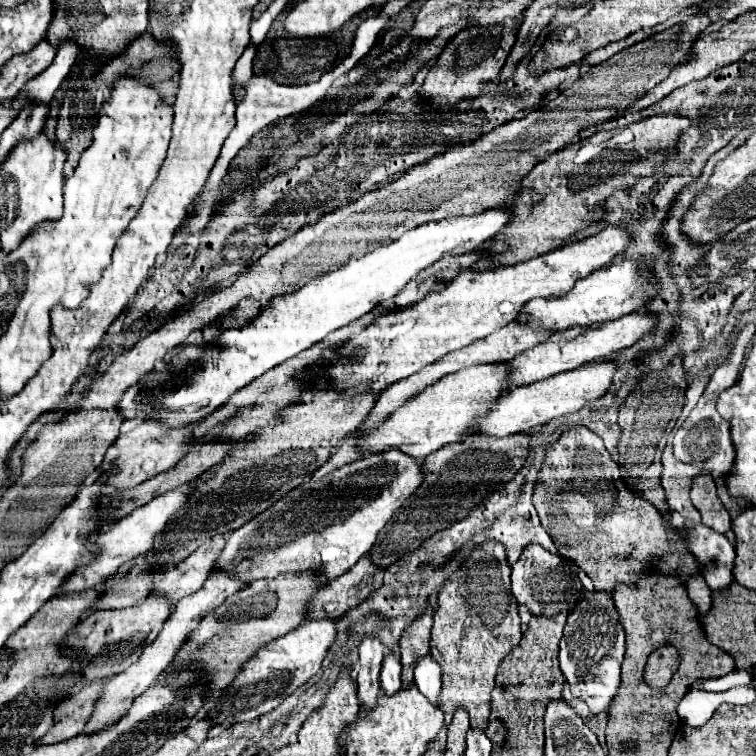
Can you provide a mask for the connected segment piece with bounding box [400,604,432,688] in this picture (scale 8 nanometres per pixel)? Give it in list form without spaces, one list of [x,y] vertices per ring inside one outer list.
[[[426,604],[422,614],[406,626],[400,636],[402,652],[402,686],[408,688],[414,682],[414,664],[418,658],[430,652],[430,624],[432,624],[432,604]]]

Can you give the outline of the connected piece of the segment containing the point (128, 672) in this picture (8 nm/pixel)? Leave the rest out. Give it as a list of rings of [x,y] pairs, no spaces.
[[[218,576],[218,580],[206,580],[206,582],[204,582],[204,588],[198,590],[194,596],[188,596],[186,600],[180,600],[180,602],[174,606],[174,610],[172,610],[172,614],[168,616],[168,620],[164,622],[164,626],[162,626],[162,630],[158,632],[156,640],[154,640],[150,646],[144,648],[142,656],[140,656],[130,668],[126,668],[122,674],[112,676],[112,678],[106,682],[104,690],[100,692],[96,704],[94,704],[94,712],[90,714],[90,718],[88,718],[88,722],[86,722],[84,730],[82,730],[82,734],[92,736],[92,734],[104,730],[106,726],[116,724],[120,718],[124,718],[124,716],[128,714],[128,710],[130,710],[134,698],[138,698],[150,684],[154,684],[154,680],[158,680],[158,676],[166,670],[166,666],[172,664],[172,658],[176,656],[180,644],[182,644],[182,642],[190,636],[190,632],[194,630],[194,624],[198,624],[198,620],[200,620],[206,612],[212,612],[214,608],[218,608],[218,604],[220,604],[222,600],[226,600],[226,596],[232,596],[232,594],[238,592],[238,590],[240,590],[240,588],[238,588],[238,582],[234,580],[234,576],[230,576],[230,580],[226,580],[226,576]]]

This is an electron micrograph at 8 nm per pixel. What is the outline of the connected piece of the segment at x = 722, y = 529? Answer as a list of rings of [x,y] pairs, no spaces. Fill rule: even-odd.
[[[700,470],[694,476],[690,500],[694,500],[694,506],[698,508],[698,512],[702,516],[702,524],[706,524],[708,528],[712,528],[720,534],[730,532],[730,514],[716,494],[716,484],[714,484],[712,472]]]

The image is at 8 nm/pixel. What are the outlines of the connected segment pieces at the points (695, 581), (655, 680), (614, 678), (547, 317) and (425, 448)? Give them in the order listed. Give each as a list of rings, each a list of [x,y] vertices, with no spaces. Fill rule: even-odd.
[[[692,576],[686,584],[688,588],[688,596],[696,602],[698,612],[708,612],[710,608],[710,598],[712,598],[712,590],[706,586],[706,582],[702,580],[702,576]]]
[[[672,644],[656,648],[644,666],[644,680],[652,690],[664,690],[680,666],[678,650]]]
[[[586,592],[572,608],[560,640],[560,670],[574,696],[582,698],[592,712],[608,710],[620,684],[620,664],[626,652],[626,632],[608,592]]]
[[[614,260],[610,268],[594,270],[590,276],[578,280],[572,290],[562,296],[550,298],[536,298],[522,306],[518,322],[528,324],[534,332],[536,330],[552,330],[564,332],[576,326],[592,326],[610,320],[618,320],[626,314],[636,312],[646,300],[650,300],[658,292],[658,282],[654,276],[642,276],[636,272],[636,264],[630,260]]]
[[[480,364],[478,368],[446,374],[438,382],[426,386],[420,394],[406,400],[384,422],[362,432],[358,450],[368,456],[396,448],[408,456],[426,458],[430,452],[436,452],[450,442],[458,442],[458,436],[466,432],[466,424],[470,424],[474,416],[482,416],[502,392],[506,392],[506,388],[502,388],[502,372],[498,372],[496,364]]]

